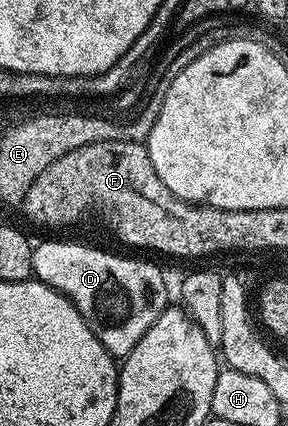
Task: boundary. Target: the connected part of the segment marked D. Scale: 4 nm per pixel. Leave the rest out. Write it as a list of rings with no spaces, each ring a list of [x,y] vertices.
[[[45,240],[33,250],[33,276],[59,290],[83,314],[87,326],[114,358],[123,358],[147,334],[149,327],[170,303],[165,276],[145,260],[116,256],[89,244]]]

